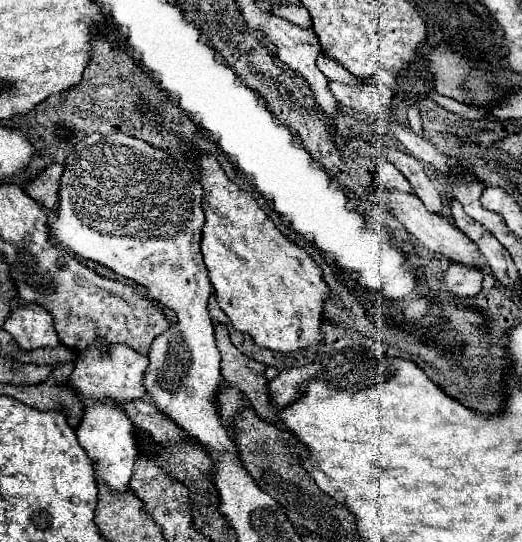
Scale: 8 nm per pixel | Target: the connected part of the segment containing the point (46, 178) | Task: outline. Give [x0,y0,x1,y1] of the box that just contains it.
[25,164,63,210]

